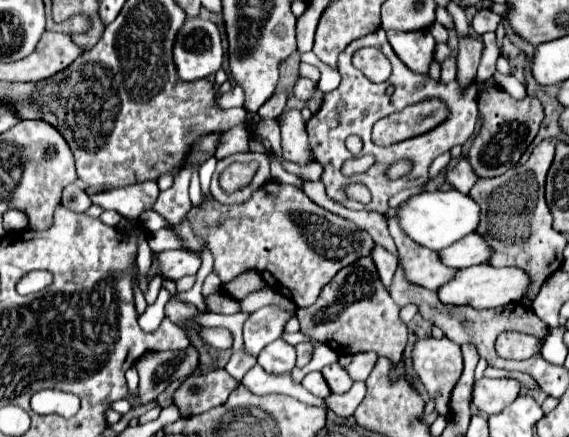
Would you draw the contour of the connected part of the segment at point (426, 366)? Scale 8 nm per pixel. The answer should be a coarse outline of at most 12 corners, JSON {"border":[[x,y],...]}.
{"border":[[419,339],[411,361],[435,411],[451,419],[447,397],[463,373],[451,339]]}

